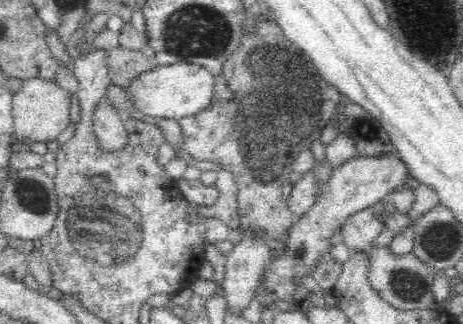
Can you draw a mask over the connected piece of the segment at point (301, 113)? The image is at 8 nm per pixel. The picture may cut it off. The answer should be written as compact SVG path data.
M256 20L256 34L250 38L242 38L238 50L224 62L220 76L224 84L234 92L234 100L226 102L214 98L198 114L178 118L178 124L184 132L184 148L188 156L194 158L194 162L214 162L220 166L220 170L224 168L232 172L238 182L242 230L260 230L260 234L264 234L270 240L278 240L282 246L282 242L288 236L288 228L294 220L292 210L282 200L282 184L288 182L292 162L298 158L298 154L310 150L312 144L318 142L318 136L328 126L340 92L320 76L316 66L306 54L300 52L300 48L290 44L290 40L284 36L282 28L274 20Z

